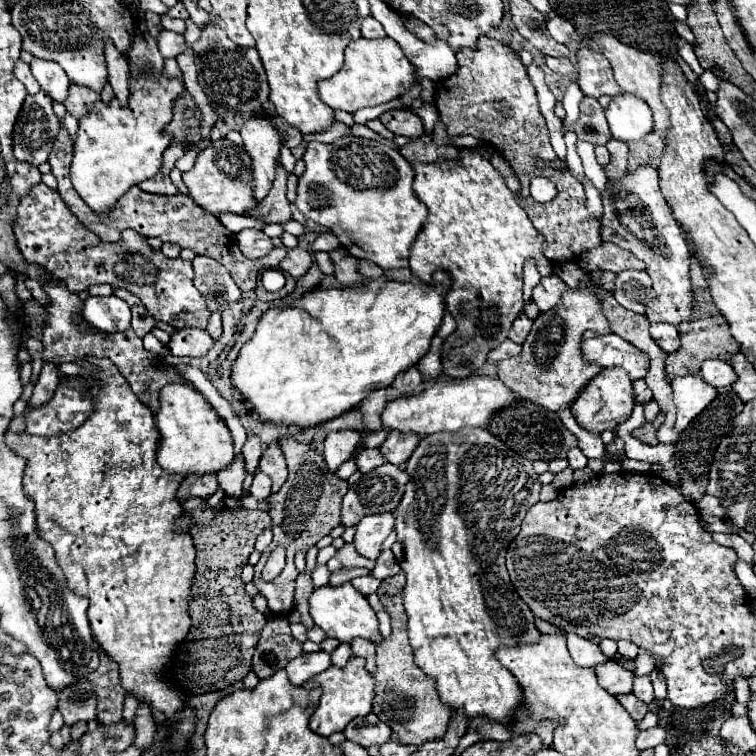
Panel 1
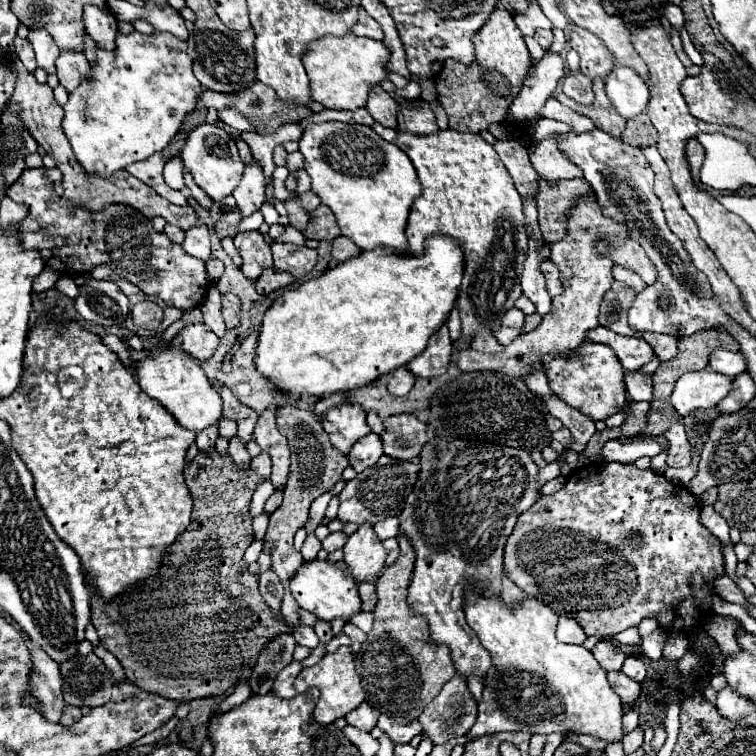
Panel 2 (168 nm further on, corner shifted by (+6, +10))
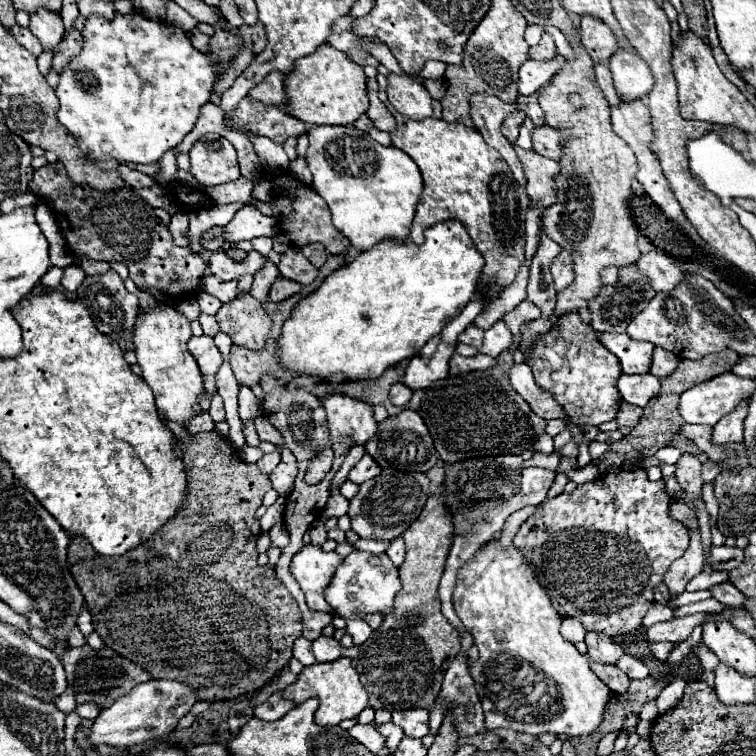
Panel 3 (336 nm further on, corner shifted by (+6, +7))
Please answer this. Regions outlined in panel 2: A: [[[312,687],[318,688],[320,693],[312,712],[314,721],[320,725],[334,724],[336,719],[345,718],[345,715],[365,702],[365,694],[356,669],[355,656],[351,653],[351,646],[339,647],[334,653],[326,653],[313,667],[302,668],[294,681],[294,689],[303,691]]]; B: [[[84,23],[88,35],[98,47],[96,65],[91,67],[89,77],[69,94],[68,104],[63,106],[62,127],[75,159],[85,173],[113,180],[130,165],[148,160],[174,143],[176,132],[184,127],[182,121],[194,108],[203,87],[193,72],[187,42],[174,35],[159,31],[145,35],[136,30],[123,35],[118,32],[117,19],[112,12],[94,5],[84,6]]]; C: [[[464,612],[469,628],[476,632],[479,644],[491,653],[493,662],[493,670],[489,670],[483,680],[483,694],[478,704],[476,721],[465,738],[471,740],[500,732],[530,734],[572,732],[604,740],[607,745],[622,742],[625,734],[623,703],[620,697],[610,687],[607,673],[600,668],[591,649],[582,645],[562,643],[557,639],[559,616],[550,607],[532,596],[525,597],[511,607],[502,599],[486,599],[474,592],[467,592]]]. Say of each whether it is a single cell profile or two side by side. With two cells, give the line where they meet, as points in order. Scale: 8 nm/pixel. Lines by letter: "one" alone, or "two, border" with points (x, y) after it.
A: one
B: two, border (119, 33), (114, 40), (114, 49), (98, 48)
C: one

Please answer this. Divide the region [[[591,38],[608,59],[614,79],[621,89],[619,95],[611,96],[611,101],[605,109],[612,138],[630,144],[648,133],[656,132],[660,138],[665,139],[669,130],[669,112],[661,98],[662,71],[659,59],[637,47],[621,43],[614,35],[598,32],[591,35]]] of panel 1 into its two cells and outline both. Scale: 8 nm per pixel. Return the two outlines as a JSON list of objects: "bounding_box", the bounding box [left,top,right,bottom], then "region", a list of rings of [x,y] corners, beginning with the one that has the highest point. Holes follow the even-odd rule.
[{"bounding_box":[591,32,669,139],"region":[[[598,32],[591,35],[591,38],[598,45],[599,51],[608,59],[613,69],[614,79],[616,79],[621,92],[639,95],[641,99],[648,103],[653,114],[653,132],[665,139],[669,130],[669,112],[661,98],[662,71],[659,59],[637,47],[621,43],[614,35]]]},{"bounding_box":[605,92,653,144],"region":[[[623,92],[611,97],[605,116],[612,138],[630,144],[653,132],[652,110],[644,99]]]}]

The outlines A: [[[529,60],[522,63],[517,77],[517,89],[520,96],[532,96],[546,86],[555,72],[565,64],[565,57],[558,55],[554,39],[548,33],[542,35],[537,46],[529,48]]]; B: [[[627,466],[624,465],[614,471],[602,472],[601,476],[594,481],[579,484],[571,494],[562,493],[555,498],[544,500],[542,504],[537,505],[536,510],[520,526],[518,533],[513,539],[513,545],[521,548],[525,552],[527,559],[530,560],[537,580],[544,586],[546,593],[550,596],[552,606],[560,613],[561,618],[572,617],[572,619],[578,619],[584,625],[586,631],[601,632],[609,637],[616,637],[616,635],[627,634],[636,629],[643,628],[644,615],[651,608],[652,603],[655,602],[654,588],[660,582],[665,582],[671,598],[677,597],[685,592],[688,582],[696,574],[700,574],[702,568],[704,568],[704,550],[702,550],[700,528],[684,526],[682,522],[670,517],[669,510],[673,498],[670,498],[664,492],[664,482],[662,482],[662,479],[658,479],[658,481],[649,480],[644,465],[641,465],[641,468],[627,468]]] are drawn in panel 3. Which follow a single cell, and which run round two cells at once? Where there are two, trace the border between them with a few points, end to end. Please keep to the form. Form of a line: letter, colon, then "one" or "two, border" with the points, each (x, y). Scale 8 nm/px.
A: two, border (557, 55), (546, 60), (529, 59)
B: two, border (686, 526), (688, 530), (688, 547), (667, 568), (663, 575), (663, 580)

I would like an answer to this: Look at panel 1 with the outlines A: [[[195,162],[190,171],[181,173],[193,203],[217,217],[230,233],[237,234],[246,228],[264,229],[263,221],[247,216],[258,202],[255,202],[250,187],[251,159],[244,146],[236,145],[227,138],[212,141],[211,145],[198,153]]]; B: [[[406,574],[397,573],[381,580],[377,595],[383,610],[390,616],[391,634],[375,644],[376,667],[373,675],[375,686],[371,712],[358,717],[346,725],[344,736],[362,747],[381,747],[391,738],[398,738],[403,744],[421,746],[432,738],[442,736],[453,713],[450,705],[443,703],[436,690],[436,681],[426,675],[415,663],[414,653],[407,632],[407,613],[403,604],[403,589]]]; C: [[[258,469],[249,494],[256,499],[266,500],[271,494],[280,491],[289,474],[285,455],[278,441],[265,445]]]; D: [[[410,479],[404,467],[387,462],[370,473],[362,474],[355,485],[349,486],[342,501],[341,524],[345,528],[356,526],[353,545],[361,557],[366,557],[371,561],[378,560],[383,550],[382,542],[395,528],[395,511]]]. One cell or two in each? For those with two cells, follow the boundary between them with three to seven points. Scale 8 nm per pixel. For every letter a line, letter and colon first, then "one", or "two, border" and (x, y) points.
A: two, border (215, 216), (221, 211), (246, 216)
B: two, border (370, 712), (377, 715), (390, 728), (393, 737)
C: two, border (259, 471), (263, 472), (270, 479), (271, 493)
D: two, border (394, 514), (391, 512), (366, 514), (356, 526)

